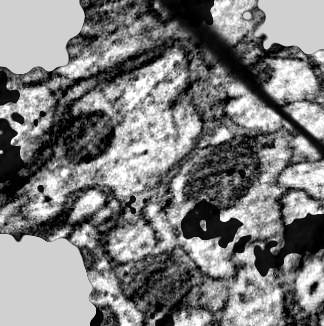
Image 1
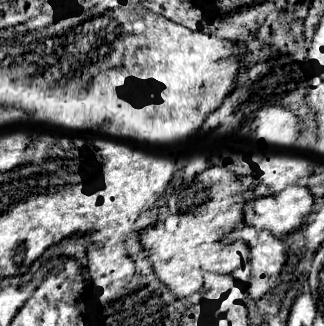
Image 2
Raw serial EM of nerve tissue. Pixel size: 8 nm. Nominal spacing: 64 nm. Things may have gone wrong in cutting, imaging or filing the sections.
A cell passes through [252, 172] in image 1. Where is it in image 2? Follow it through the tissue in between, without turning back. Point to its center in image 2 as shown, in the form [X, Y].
[186, 245]

